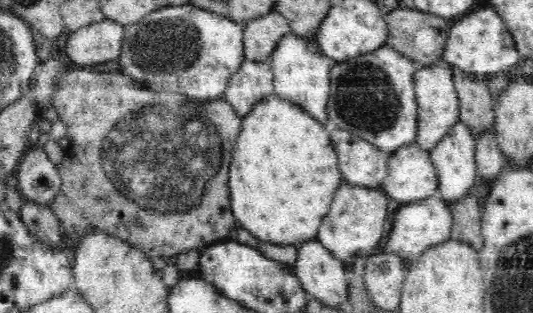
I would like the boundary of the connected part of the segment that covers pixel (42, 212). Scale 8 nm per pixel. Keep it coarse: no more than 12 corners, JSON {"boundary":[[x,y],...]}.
{"boundary":[[23,201],[19,213],[41,246],[61,250],[61,223],[48,204]]}

